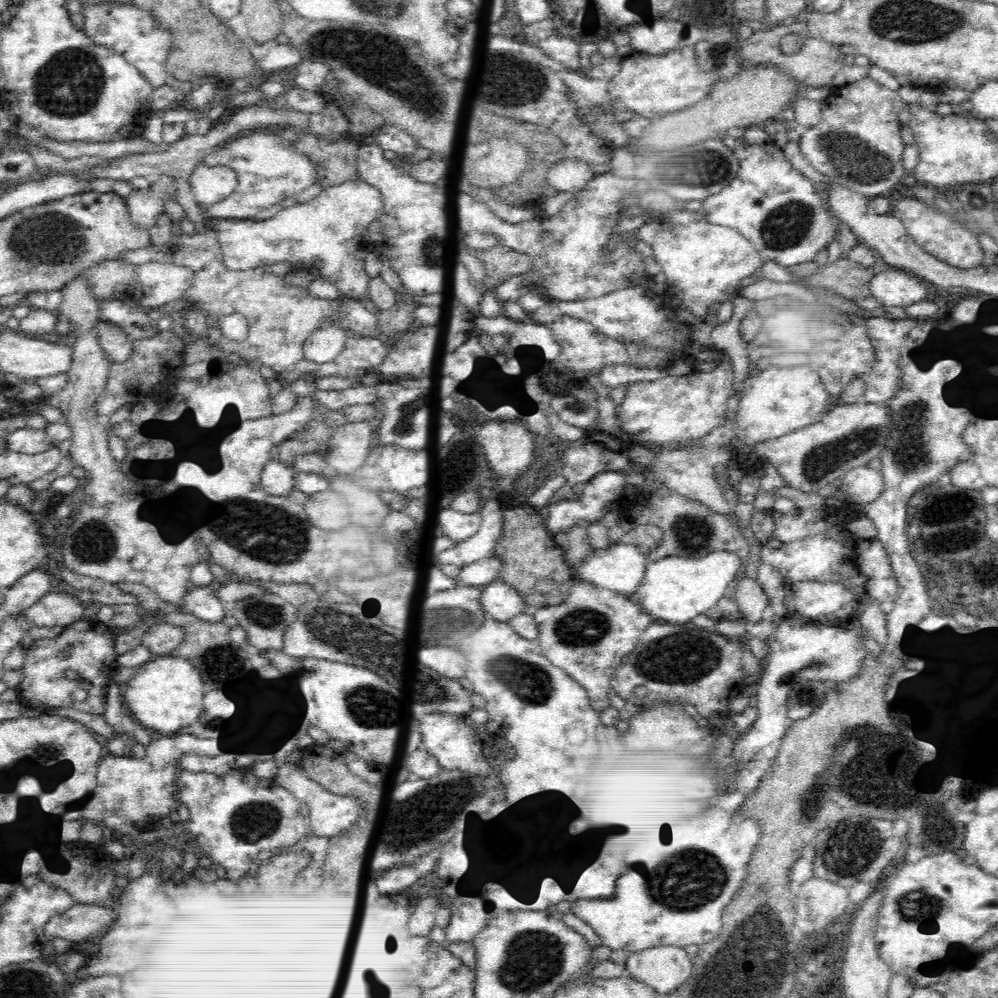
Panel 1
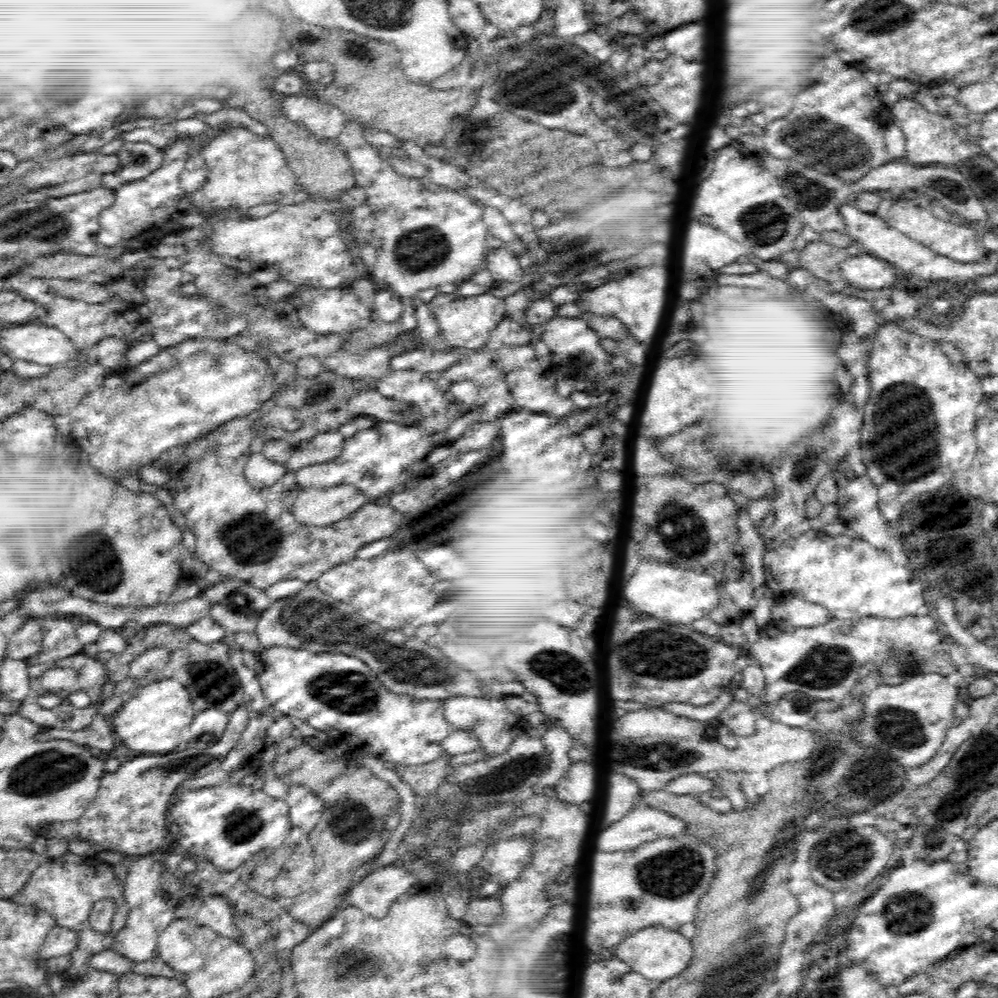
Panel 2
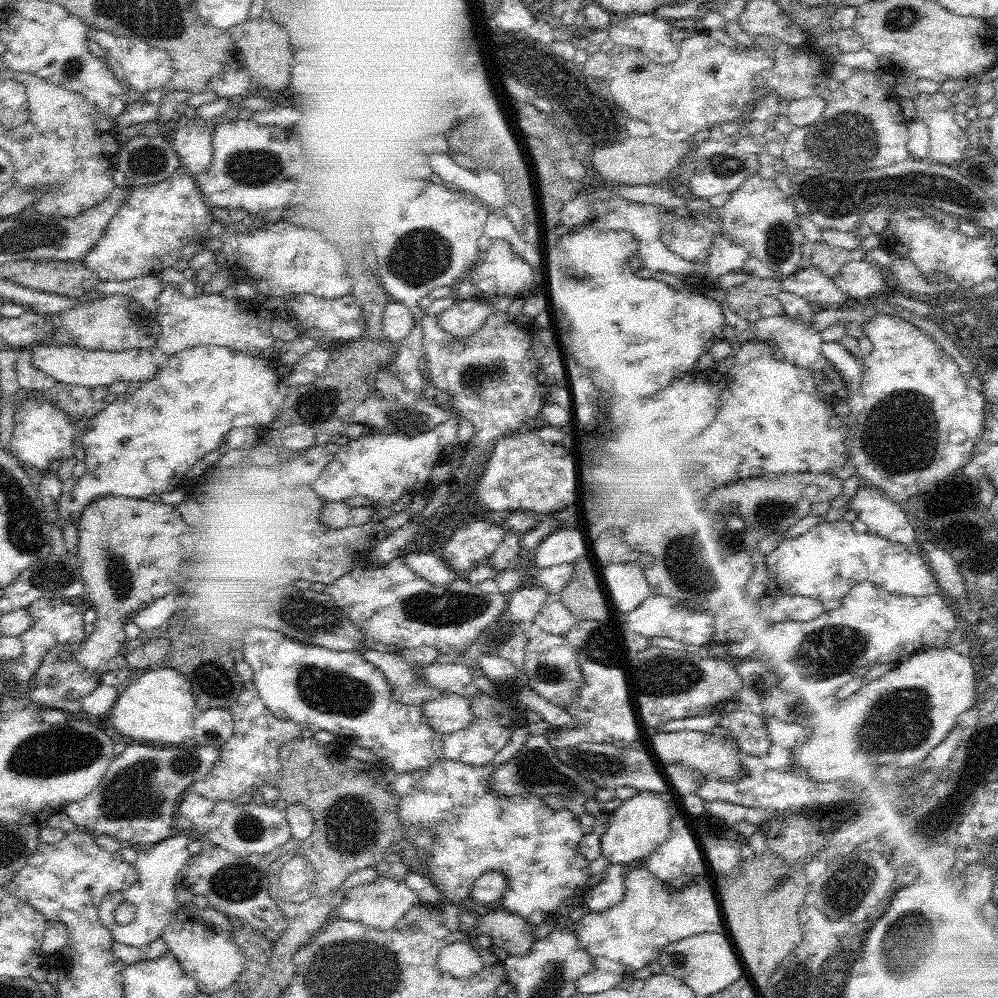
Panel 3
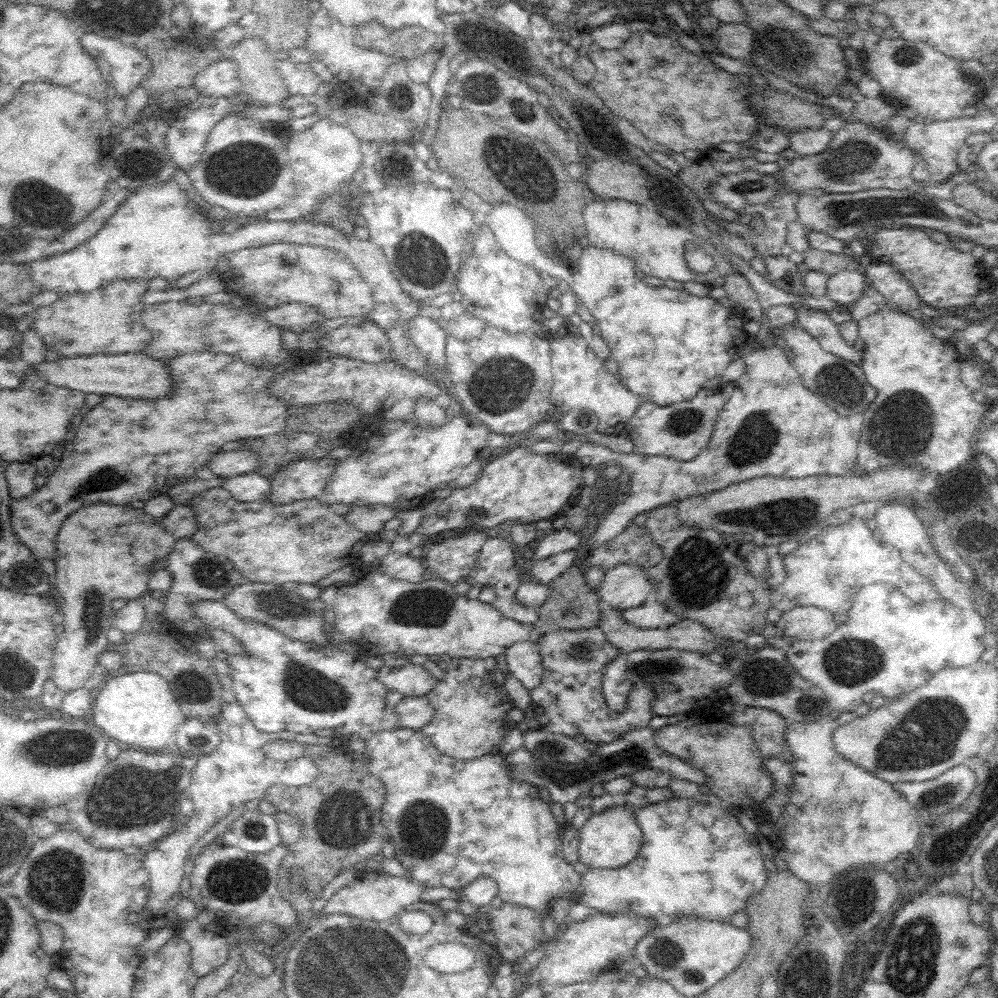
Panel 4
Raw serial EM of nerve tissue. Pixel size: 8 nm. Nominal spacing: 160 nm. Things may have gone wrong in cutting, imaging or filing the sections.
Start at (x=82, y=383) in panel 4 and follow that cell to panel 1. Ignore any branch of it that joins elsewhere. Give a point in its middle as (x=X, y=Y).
(x=27, y=357)

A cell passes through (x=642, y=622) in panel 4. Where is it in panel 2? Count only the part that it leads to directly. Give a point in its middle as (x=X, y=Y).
(x=676, y=596)

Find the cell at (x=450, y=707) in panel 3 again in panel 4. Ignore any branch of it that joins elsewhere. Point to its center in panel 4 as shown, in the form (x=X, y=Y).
(x=413, y=713)

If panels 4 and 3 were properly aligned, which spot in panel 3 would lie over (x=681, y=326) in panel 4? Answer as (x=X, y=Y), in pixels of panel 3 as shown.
(x=662, y=314)

